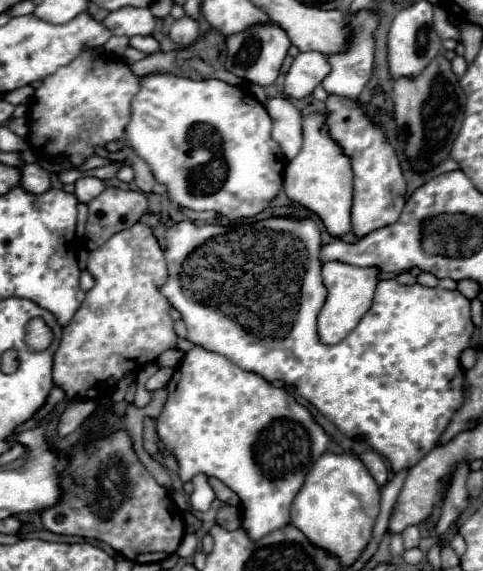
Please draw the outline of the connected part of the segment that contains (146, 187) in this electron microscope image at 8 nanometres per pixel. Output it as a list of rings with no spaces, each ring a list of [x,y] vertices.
[[[131,154],[129,158],[131,158],[131,162],[133,162],[131,168],[135,170],[135,184],[137,184],[137,188],[139,188],[141,192],[145,192],[145,194],[153,194],[155,178],[153,178],[149,166],[147,166],[139,156],[135,156],[135,154]]]

